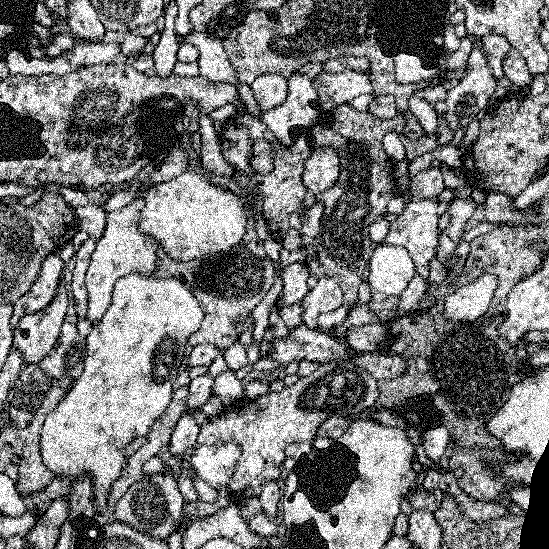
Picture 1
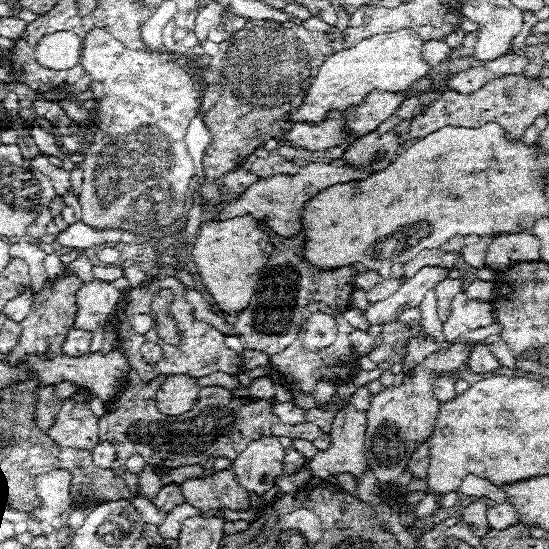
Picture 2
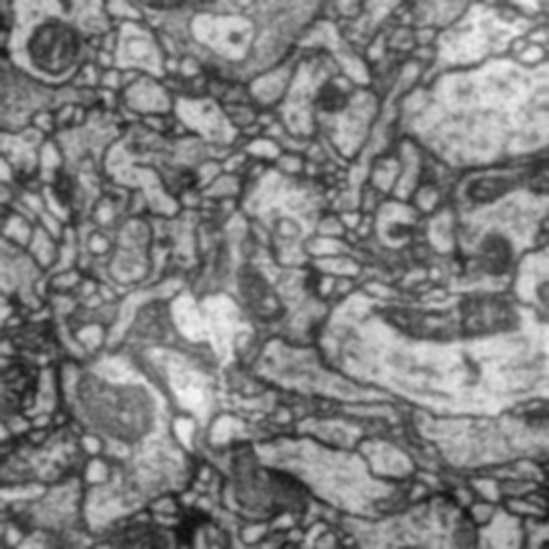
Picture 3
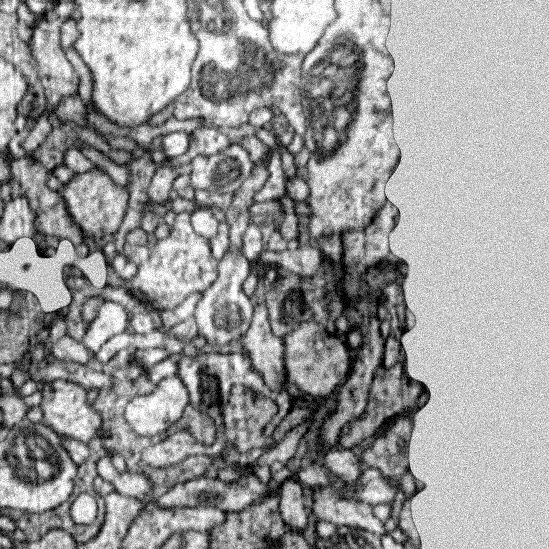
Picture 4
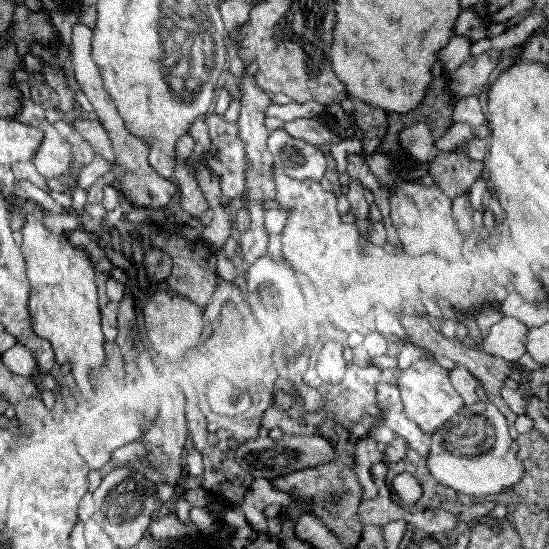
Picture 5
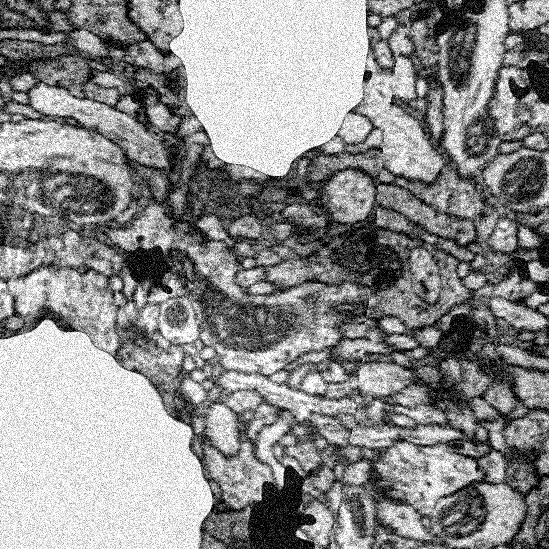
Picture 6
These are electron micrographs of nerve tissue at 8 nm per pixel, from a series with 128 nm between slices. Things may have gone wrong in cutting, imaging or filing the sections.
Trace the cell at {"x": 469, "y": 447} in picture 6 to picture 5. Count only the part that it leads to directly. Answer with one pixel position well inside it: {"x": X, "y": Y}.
{"x": 395, "y": 454}

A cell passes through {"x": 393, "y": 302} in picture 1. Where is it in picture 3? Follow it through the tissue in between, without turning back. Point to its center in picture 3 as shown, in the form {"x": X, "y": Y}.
{"x": 240, "y": 115}

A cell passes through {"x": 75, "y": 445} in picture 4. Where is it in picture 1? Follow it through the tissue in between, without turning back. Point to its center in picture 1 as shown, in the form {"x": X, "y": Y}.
{"x": 428, "y": 184}

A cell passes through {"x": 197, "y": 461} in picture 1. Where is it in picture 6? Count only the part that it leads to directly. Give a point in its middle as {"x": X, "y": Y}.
{"x": 177, "y": 323}

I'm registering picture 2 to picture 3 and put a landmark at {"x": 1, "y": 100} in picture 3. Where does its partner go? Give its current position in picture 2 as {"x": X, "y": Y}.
{"x": 66, "y": 479}

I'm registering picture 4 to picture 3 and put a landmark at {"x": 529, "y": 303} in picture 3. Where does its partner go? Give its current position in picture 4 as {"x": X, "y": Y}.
{"x": 323, "y": 45}

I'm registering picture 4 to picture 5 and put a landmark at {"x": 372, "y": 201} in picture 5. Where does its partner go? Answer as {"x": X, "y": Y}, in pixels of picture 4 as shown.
{"x": 135, "y": 211}

